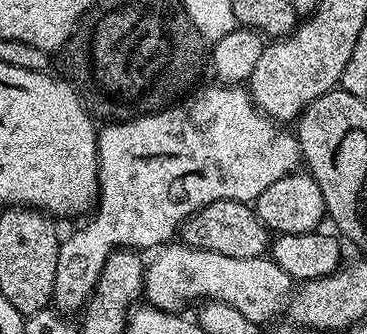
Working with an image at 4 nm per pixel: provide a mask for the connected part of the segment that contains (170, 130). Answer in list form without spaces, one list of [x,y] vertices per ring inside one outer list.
[[[213,83],[206,85],[201,89],[195,88],[194,100],[189,104],[182,105],[182,108],[174,109],[170,113],[161,112],[161,116],[153,117],[144,115],[142,117],[132,117],[129,120],[118,119],[113,123],[106,123],[98,129],[98,196],[96,198],[96,210],[98,214],[87,223],[83,229],[75,231],[71,237],[63,236],[58,246],[56,255],[56,287],[54,288],[53,308],[58,312],[67,315],[74,315],[85,306],[90,299],[90,294],[94,291],[94,284],[100,279],[100,271],[104,271],[104,263],[110,258],[115,249],[133,249],[135,251],[157,250],[165,246],[171,240],[170,237],[179,232],[183,221],[199,213],[205,205],[210,205],[214,201],[245,201],[254,203],[262,191],[267,190],[272,183],[278,179],[288,176],[295,172],[300,165],[300,150],[298,148],[298,139],[289,128],[283,127],[279,122],[267,117],[257,105],[254,104],[249,92],[242,85],[224,85]]]

